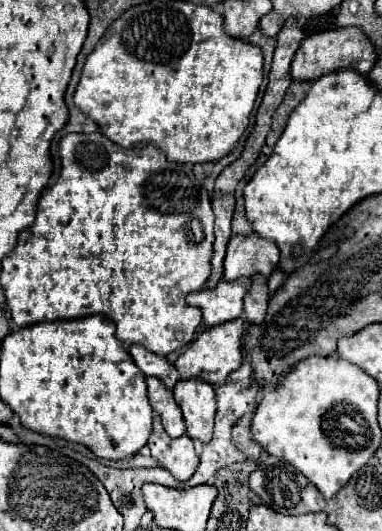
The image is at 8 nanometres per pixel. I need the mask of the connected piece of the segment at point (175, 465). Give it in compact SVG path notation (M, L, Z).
M154 414L154 430L148 440L152 458L164 466L178 482L186 482L198 468L198 456L194 452L192 440L184 434L180 438L170 438L162 428L160 416Z

